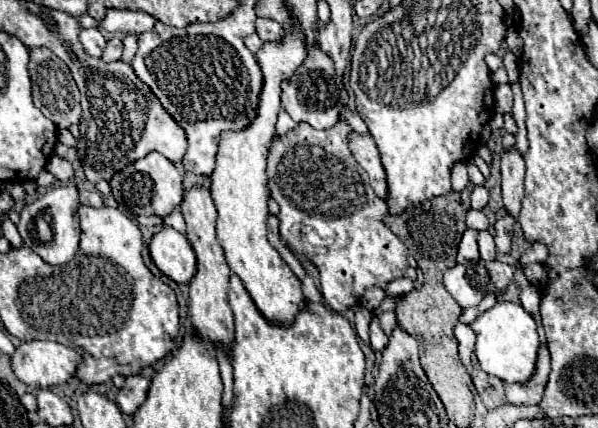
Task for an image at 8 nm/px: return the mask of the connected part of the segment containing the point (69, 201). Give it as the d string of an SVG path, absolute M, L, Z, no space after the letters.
M57 185L45 189L39 197L33 201L25 203L23 209L19 211L19 233L23 241L37 253L41 255L47 263L51 265L63 265L73 259L79 247L79 191L75 185Z

